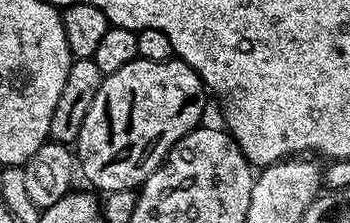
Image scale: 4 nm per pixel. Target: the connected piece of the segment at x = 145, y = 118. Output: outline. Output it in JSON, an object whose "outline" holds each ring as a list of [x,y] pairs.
{"outline":[[[174,56],[163,62],[134,58],[125,68],[106,75],[85,124],[81,124],[77,166],[82,177],[84,174],[99,192],[142,186],[177,140],[204,121],[203,94],[205,87],[199,73]]]}

